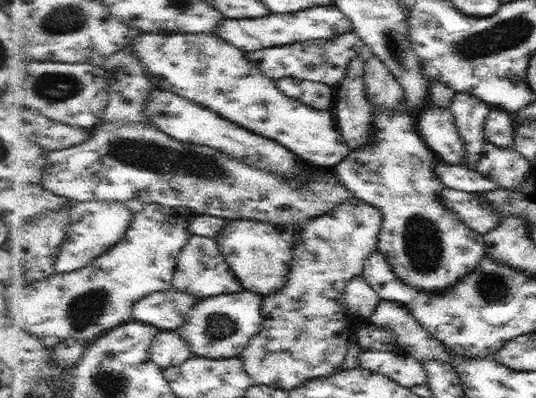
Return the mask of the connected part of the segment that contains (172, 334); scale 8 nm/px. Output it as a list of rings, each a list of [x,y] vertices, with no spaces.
[[[157,330],[156,332],[158,336],[154,339],[154,344],[151,346],[150,352],[152,359],[159,365],[167,368],[180,366],[196,355],[194,347],[184,338],[181,332],[176,332],[175,330]]]

